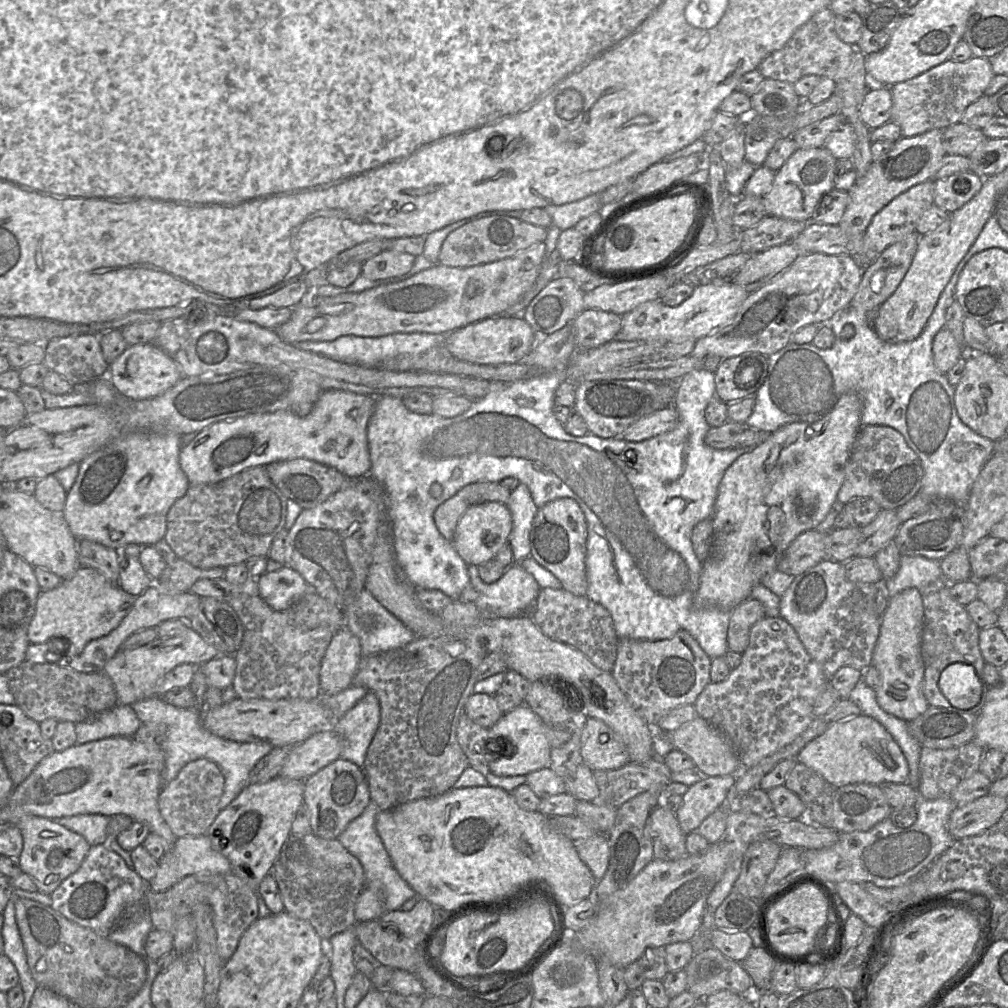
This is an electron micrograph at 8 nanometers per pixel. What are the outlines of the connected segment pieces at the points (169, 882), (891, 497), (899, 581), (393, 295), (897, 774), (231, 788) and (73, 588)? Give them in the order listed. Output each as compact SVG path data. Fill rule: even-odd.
M207 835L180 837L159 860L157 874L149 883L153 891L164 892L183 878L200 873L231 874L232 866L224 855L213 848Z
M864 425L851 448L837 501L846 504L858 497L869 497L882 510L895 510L920 491L923 476L924 469L920 458L907 445L900 432L884 425Z
M900 556L897 573L890 579L883 580L889 598L907 588L922 589L928 584L943 579L940 561L921 556Z
M544 242L531 245L508 258L492 263L456 268L434 264L414 276L358 293L343 293L333 297L310 295L309 289L301 301L292 307L292 315L276 330L287 343L301 341L332 341L345 335L380 337L398 332L450 333L466 325L504 314L518 302L535 282L546 252Z
M862 714L829 726L823 734L810 741L799 752L795 760L814 770L833 788L859 783L880 785L890 782L903 784L907 783L909 778L909 765L897 742L882 724Z
M161 696L142 699L130 705L142 724L163 723L167 726L167 737L160 745L165 755L165 767L162 772L164 787L175 779L188 763L198 759L215 762L225 778L224 793L219 802L220 811L247 786L249 775L256 764L273 750L273 746L264 741L236 742L223 739L204 728L201 721L202 711L198 708L178 708L166 703Z
M80 567L58 587L40 592L28 627L28 641L32 644L57 642L56 646L69 649L69 656L77 655L90 641L106 636L118 627L131 611L136 598L110 583L97 570Z

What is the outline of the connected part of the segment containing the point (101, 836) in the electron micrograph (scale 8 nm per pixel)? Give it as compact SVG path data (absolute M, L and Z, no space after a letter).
M102 814L75 815L53 821L83 836L91 846L102 845L108 839L107 827L110 816Z

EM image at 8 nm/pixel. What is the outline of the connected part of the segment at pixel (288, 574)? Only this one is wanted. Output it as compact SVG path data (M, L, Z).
M284 566L258 578L259 595L276 611L286 611L306 594L307 582L296 570Z

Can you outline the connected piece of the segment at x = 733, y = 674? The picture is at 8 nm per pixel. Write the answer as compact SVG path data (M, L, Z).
M765 615L751 628L749 644L747 646L747 649L742 653L742 659L739 666L733 669L730 672L728 678L724 681L719 683L710 682L700 693L693 705L697 712L697 716L705 719L725 733L736 751L736 754L740 761L741 769L751 768L765 757L772 755L779 749L791 743L810 725L810 723L815 718L813 714L815 701L828 684L829 679L826 677L822 667L808 654L793 626L781 616L769 617Z

